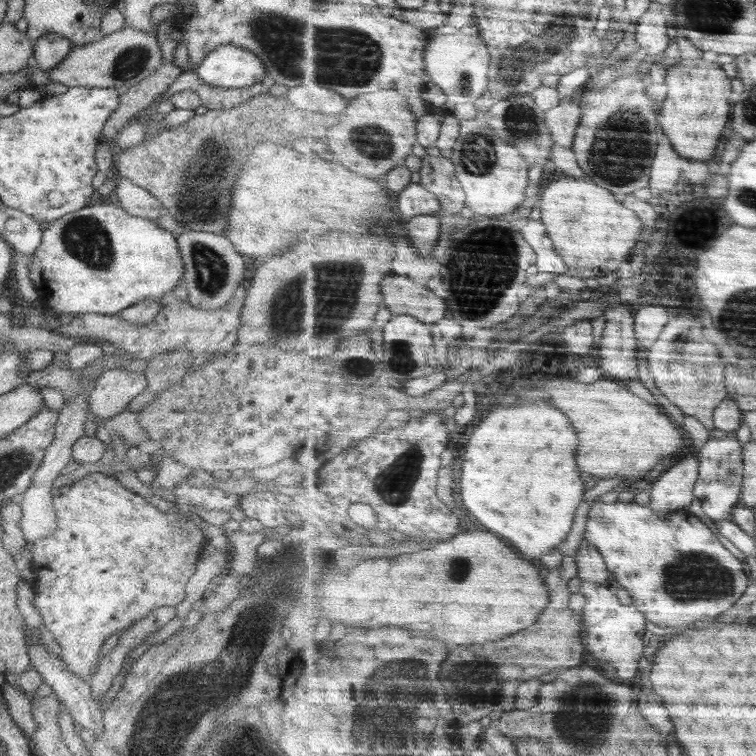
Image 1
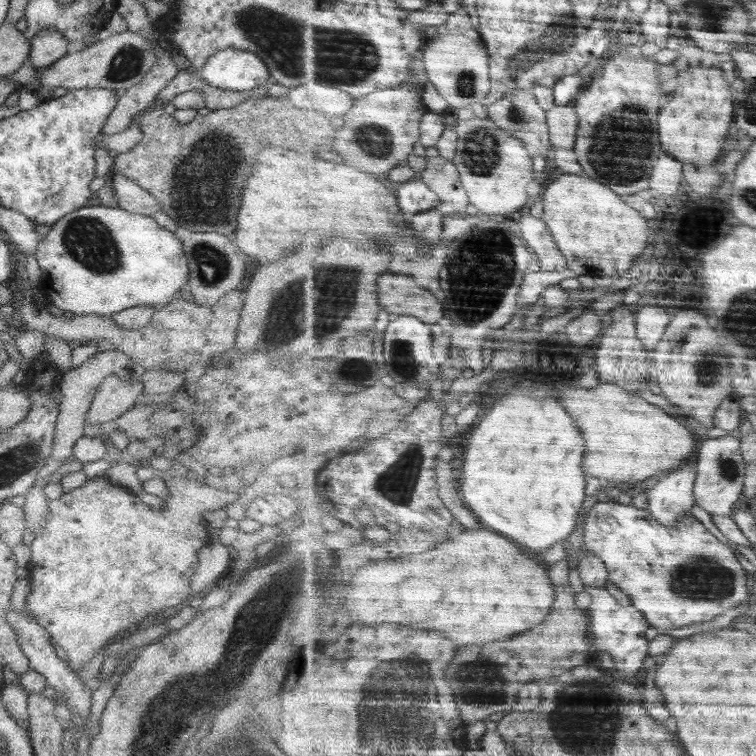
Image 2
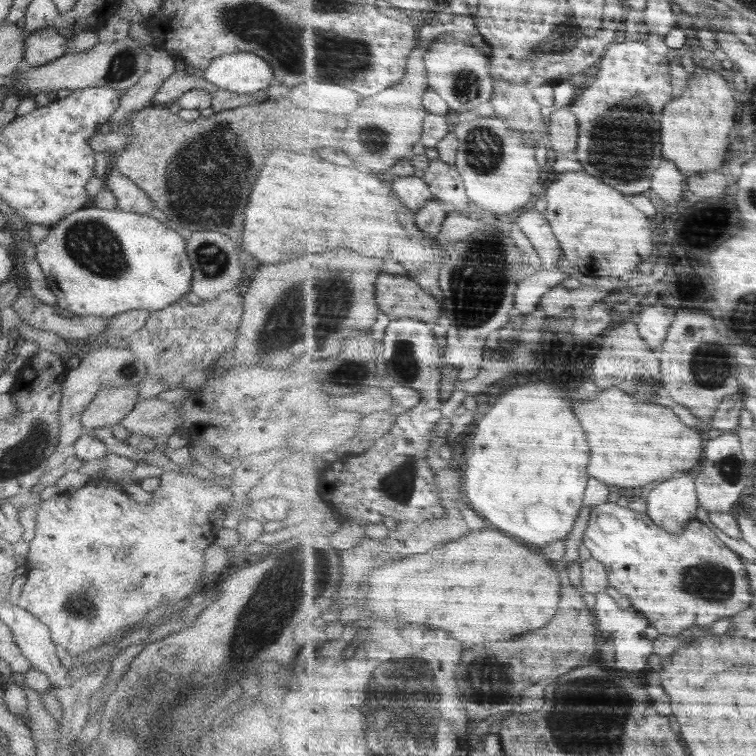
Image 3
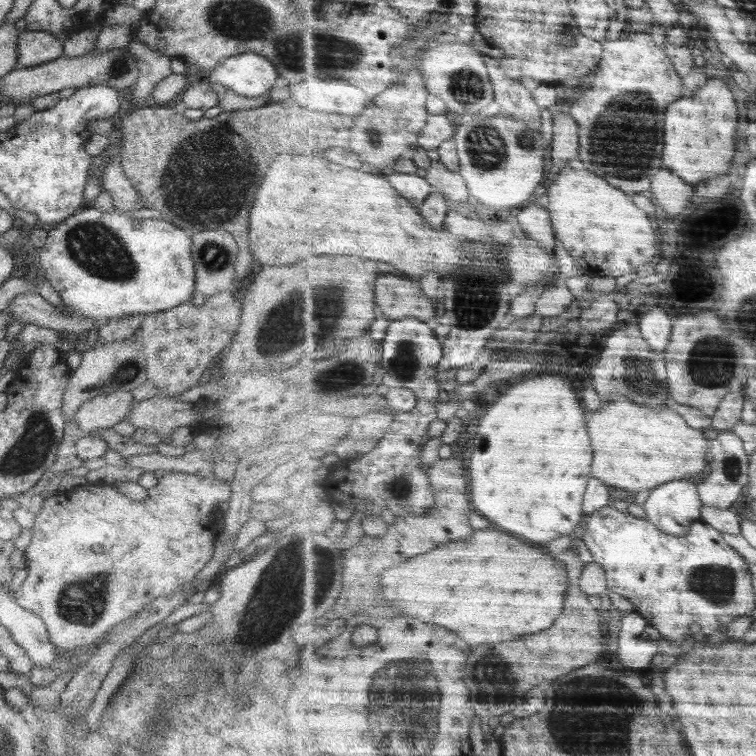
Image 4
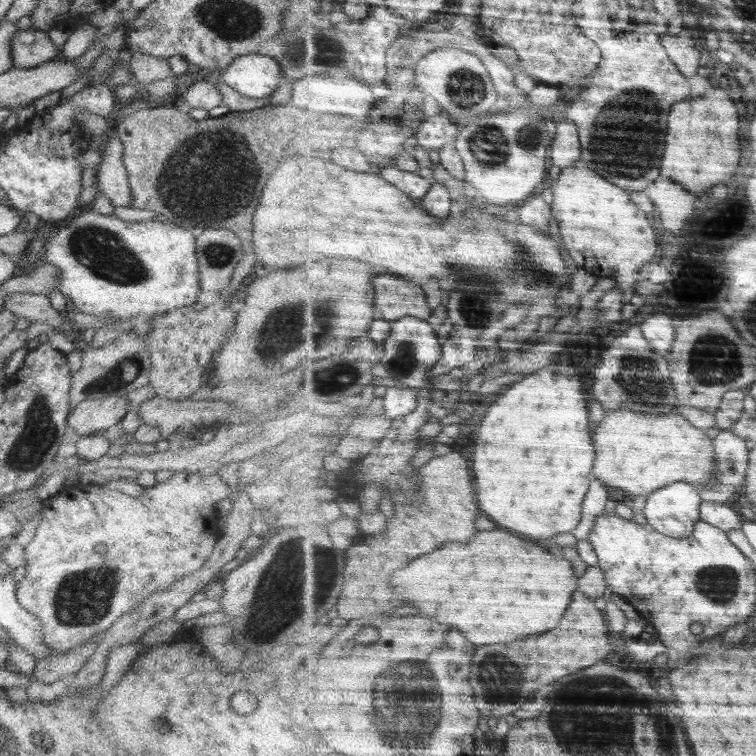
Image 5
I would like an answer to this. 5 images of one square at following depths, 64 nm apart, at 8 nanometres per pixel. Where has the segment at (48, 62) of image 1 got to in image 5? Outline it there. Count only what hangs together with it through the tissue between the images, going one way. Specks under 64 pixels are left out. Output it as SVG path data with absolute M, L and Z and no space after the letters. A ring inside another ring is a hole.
M17 29L11 40L11 57L16 69L36 67L54 58L61 48L54 44L46 31Z

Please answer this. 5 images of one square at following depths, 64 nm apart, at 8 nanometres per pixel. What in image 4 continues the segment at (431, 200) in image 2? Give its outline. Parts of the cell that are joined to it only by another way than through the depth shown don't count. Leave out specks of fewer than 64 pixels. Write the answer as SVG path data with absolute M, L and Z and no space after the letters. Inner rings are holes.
M390 170L387 173L389 181L406 198L409 198L415 207L421 204L434 192L435 187L427 177L418 176L417 173L403 173Z

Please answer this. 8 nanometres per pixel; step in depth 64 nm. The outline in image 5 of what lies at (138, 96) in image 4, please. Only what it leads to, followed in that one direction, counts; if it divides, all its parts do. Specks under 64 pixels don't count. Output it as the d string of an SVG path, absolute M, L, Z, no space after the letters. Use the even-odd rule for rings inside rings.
M132 50L129 67L132 75L143 85L149 82L165 80L165 78L174 75L168 64L168 59L144 54L139 50Z

